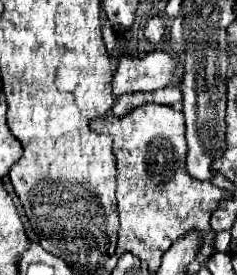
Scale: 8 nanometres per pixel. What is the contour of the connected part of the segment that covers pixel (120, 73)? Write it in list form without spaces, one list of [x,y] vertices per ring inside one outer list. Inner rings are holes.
[[[153,50],[145,56],[119,54],[117,72],[113,76],[113,96],[127,92],[151,92],[173,84],[177,60],[167,50]]]

